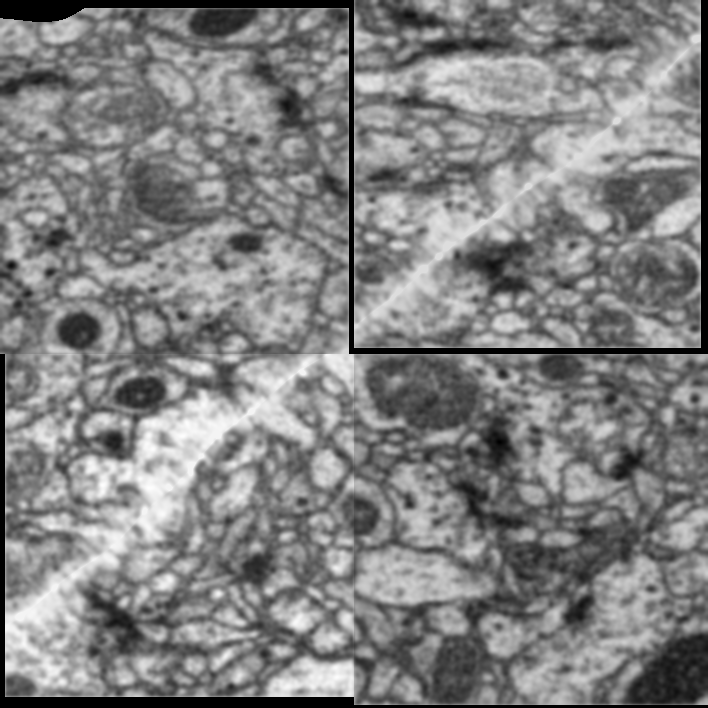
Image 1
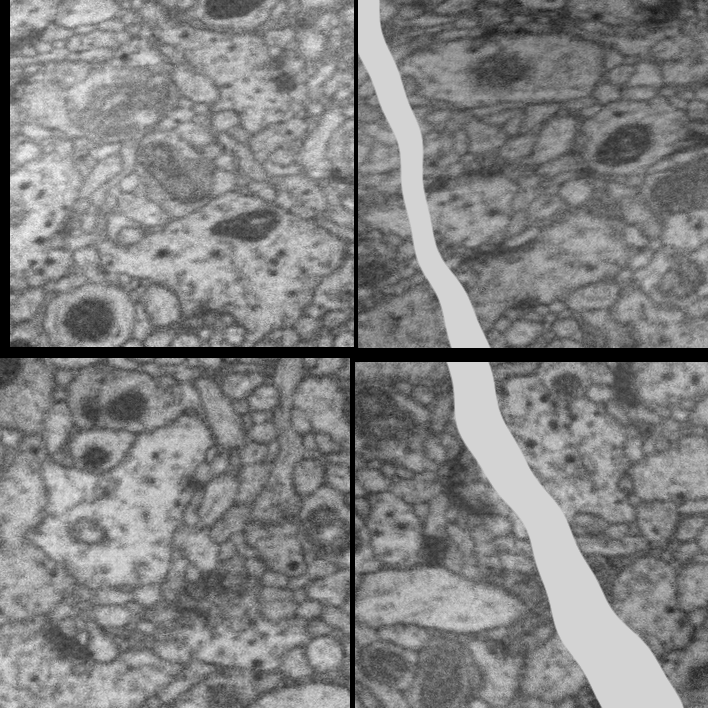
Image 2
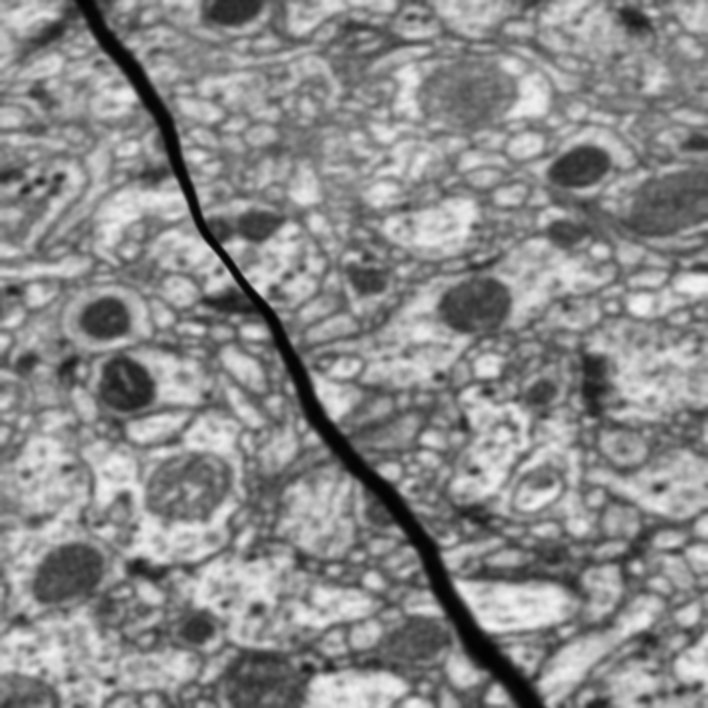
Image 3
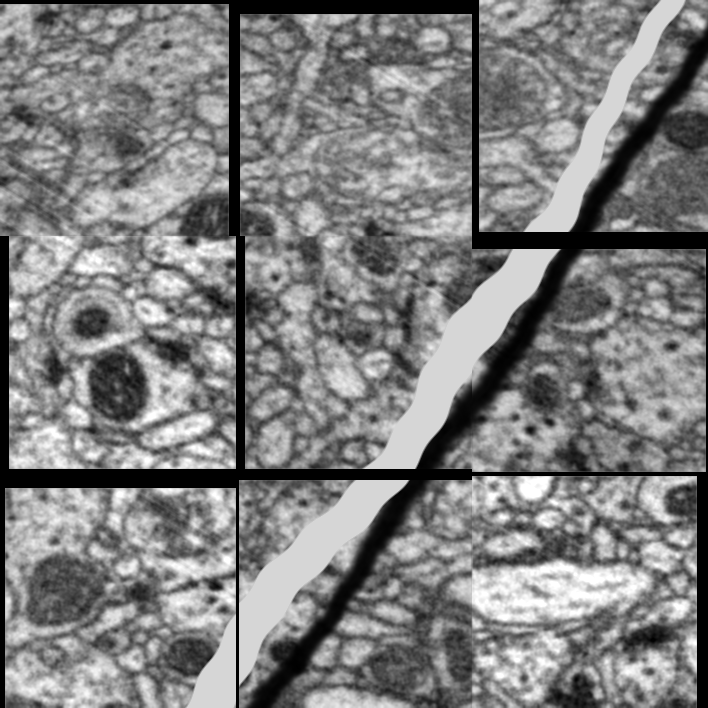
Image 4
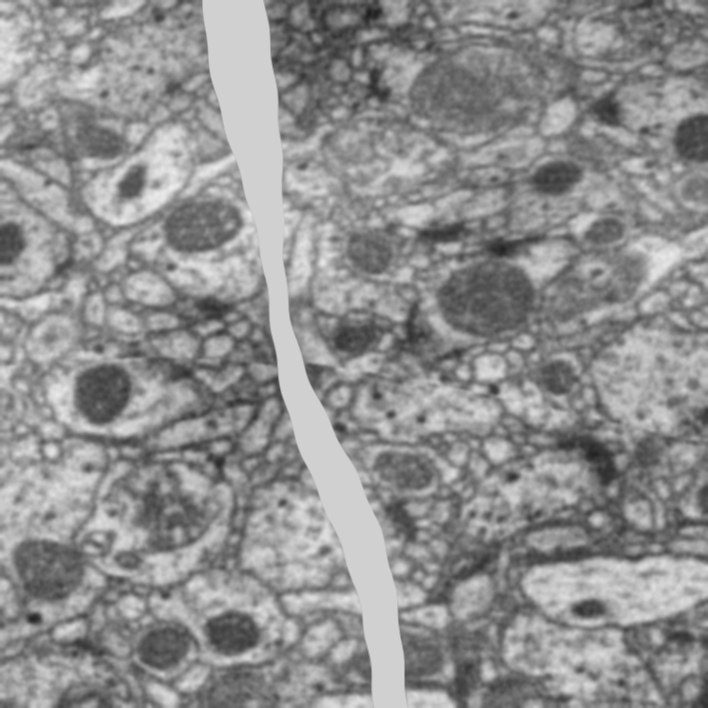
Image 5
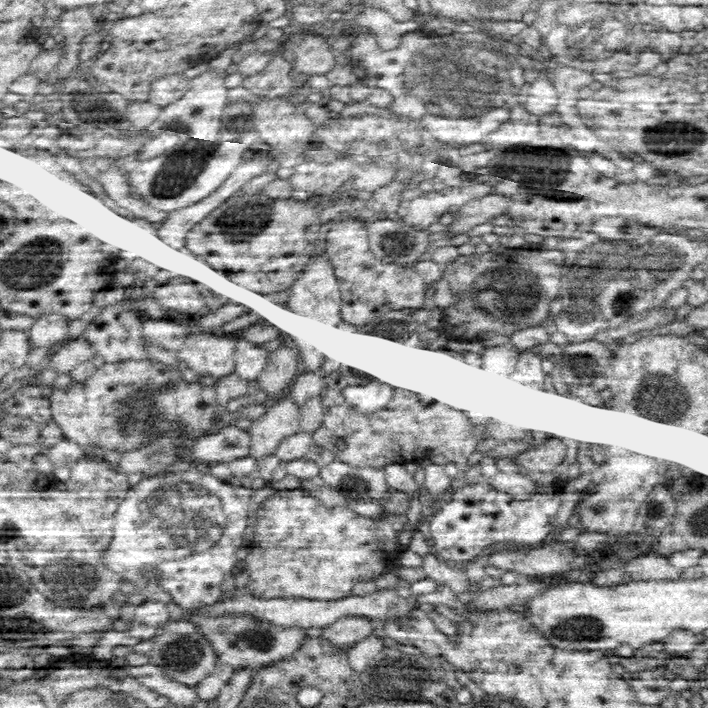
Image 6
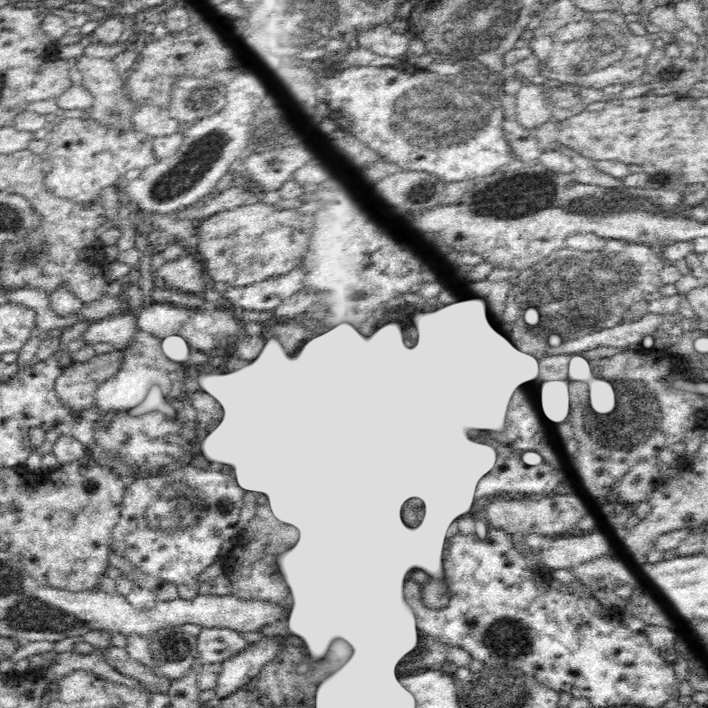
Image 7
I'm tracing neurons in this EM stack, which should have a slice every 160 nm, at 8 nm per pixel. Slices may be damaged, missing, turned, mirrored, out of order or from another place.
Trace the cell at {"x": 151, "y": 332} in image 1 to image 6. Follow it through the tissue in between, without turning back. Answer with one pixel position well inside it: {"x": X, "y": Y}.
{"x": 178, "y": 293}

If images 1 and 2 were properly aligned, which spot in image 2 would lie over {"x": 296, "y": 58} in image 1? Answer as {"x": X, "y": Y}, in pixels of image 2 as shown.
{"x": 301, "y": 43}

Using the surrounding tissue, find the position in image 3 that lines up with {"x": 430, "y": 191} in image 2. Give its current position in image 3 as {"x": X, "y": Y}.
{"x": 408, "y": 207}

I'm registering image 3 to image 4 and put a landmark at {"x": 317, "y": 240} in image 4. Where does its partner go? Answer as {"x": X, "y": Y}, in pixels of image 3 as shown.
{"x": 307, "y": 254}

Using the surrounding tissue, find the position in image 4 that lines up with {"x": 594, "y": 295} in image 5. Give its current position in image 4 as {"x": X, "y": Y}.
{"x": 579, "y": 305}

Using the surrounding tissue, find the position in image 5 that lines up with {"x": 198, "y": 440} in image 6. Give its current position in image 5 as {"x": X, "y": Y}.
{"x": 184, "y": 424}

